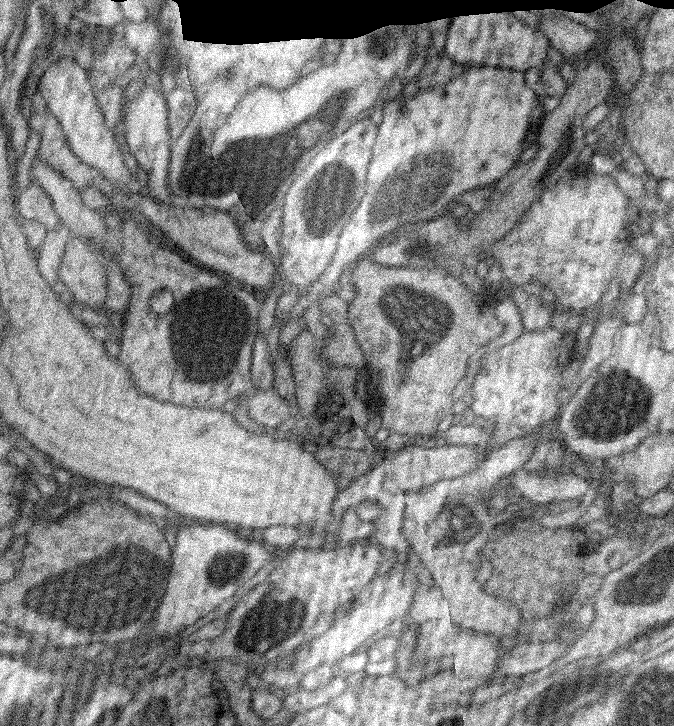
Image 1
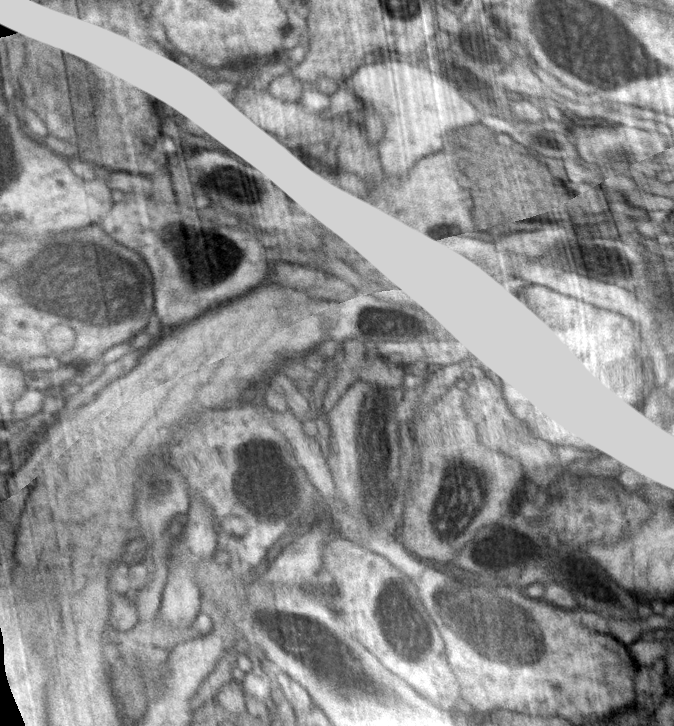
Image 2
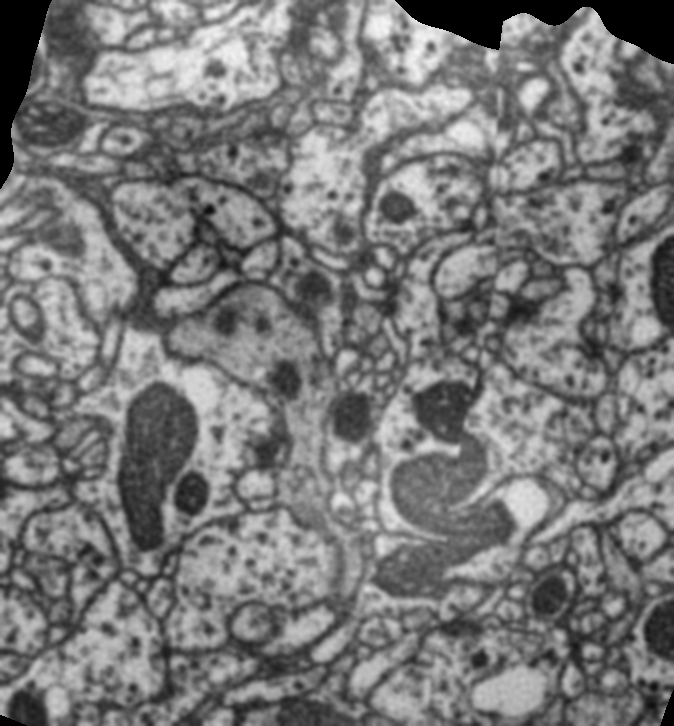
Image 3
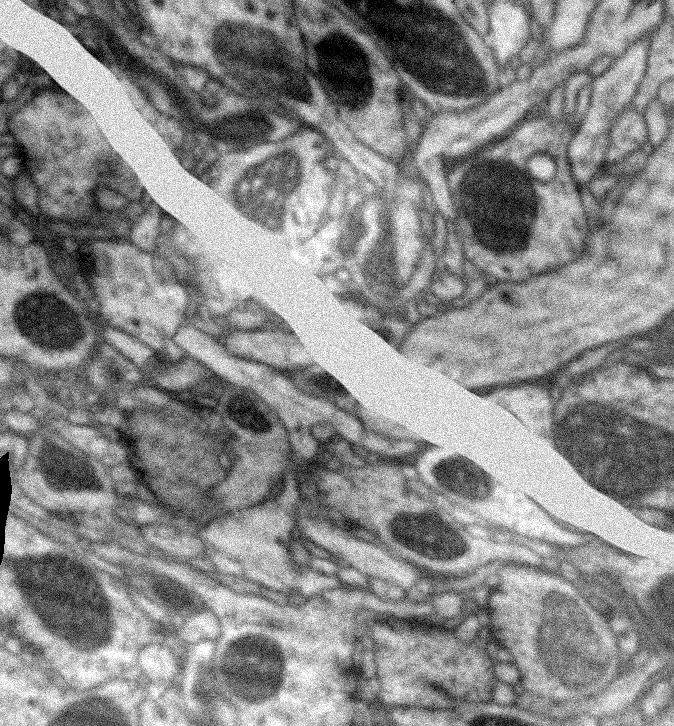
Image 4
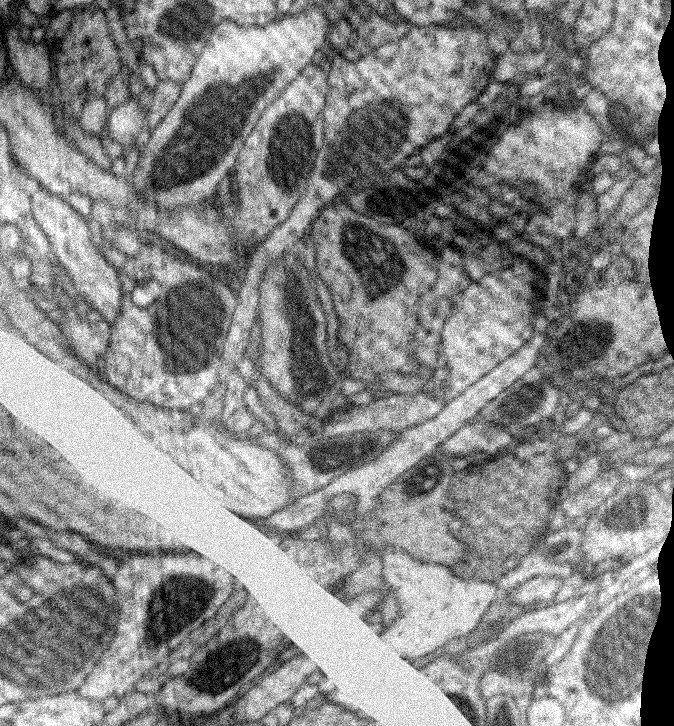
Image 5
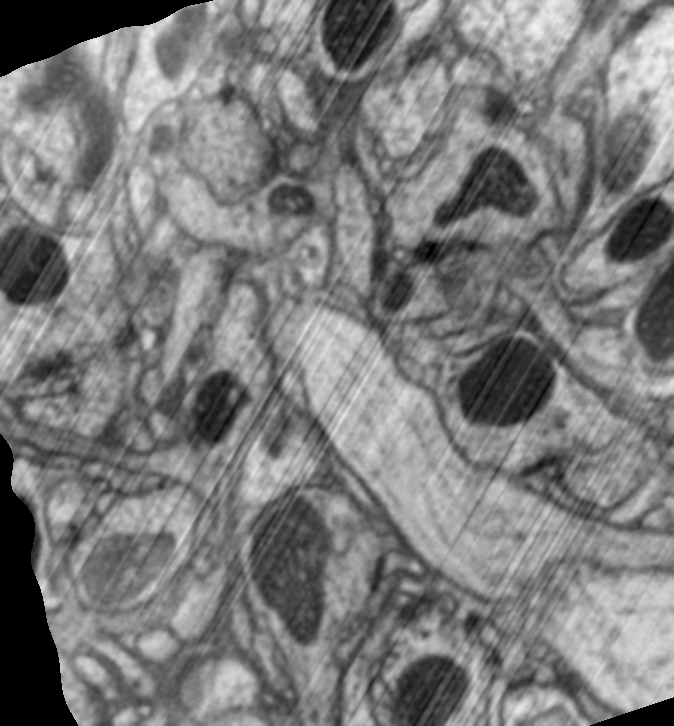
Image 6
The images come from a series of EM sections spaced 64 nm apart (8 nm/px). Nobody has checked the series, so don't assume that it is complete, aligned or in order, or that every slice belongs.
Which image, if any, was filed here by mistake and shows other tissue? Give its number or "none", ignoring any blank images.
3

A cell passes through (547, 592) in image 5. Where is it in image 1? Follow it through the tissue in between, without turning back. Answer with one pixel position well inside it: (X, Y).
(525, 658)

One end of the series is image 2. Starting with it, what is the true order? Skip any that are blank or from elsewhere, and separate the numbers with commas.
2, 5, 4, 1, 6

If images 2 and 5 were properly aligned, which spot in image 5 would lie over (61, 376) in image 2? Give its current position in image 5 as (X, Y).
(10, 551)

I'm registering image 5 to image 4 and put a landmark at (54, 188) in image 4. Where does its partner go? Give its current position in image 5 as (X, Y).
(561, 209)

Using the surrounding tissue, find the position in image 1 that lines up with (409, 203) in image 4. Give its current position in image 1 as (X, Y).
(297, 328)

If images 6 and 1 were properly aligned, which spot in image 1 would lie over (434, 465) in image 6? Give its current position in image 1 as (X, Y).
(153, 426)

